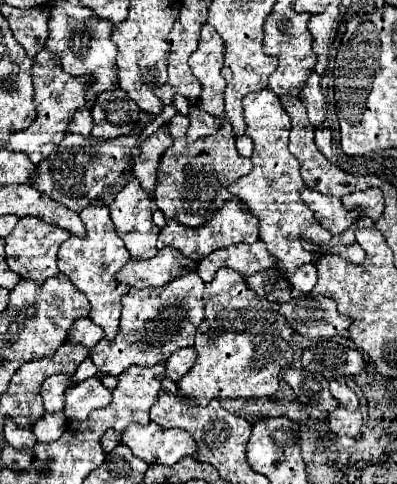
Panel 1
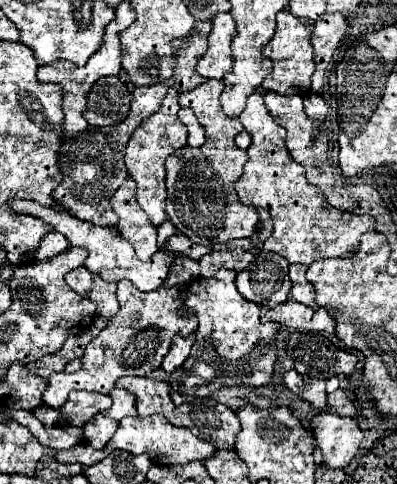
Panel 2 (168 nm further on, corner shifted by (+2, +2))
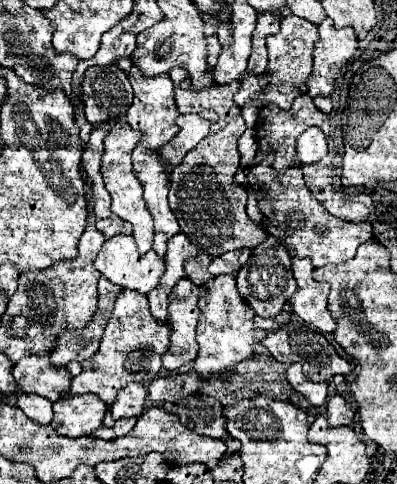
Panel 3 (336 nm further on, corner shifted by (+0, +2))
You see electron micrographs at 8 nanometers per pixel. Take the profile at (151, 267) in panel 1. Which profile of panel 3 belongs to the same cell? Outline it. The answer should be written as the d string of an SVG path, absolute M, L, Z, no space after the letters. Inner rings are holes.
M116 234L112 236L110 240L104 242L104 246L100 248L96 260L94 260L94 268L104 276L108 278L110 282L118 284L118 286L126 286L130 290L136 290L136 292L142 292L142 294L148 294L152 288L156 288L156 284L160 282L160 278L164 276L164 260L154 252L146 252L144 256L138 254L136 250L136 244L132 240L132 236L126 236L126 234Z

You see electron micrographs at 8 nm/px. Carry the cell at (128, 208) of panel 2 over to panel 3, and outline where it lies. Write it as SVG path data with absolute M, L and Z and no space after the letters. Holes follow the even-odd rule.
M110 120L108 128L112 130L106 140L104 140L104 156L102 156L102 174L104 174L104 184L112 196L112 212L116 216L120 216L122 220L130 222L134 226L132 236L138 244L138 252L146 254L152 248L152 240L154 240L154 228L152 228L152 216L144 204L142 198L142 186L136 180L134 172L132 172L132 160L130 154L136 148L138 140L140 140L140 132L132 130L128 124L120 124L118 120Z

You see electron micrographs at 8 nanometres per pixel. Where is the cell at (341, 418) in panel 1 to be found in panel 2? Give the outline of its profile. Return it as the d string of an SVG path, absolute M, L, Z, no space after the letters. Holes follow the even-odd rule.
M322 412L312 418L316 446L322 452L326 468L348 468L358 454L362 430L354 418L342 418L334 412Z

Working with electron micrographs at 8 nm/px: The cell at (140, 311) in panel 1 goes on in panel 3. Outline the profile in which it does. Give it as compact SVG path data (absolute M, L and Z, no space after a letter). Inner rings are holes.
M122 288L112 316L106 324L100 348L96 356L82 362L82 372L72 378L72 384L66 396L78 396L78 394L96 394L100 396L108 406L116 400L116 392L130 382L150 382L156 378L158 370L162 368L162 354L168 350L172 328L168 322L160 324L160 320L152 320L152 312L148 308L148 296L136 294L128 288Z

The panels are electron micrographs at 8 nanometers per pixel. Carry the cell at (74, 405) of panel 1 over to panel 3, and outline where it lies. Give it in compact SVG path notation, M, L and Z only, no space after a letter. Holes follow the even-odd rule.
M92 394L70 396L54 402L54 418L50 426L62 436L88 436L92 430L102 426L106 412L108 406Z

